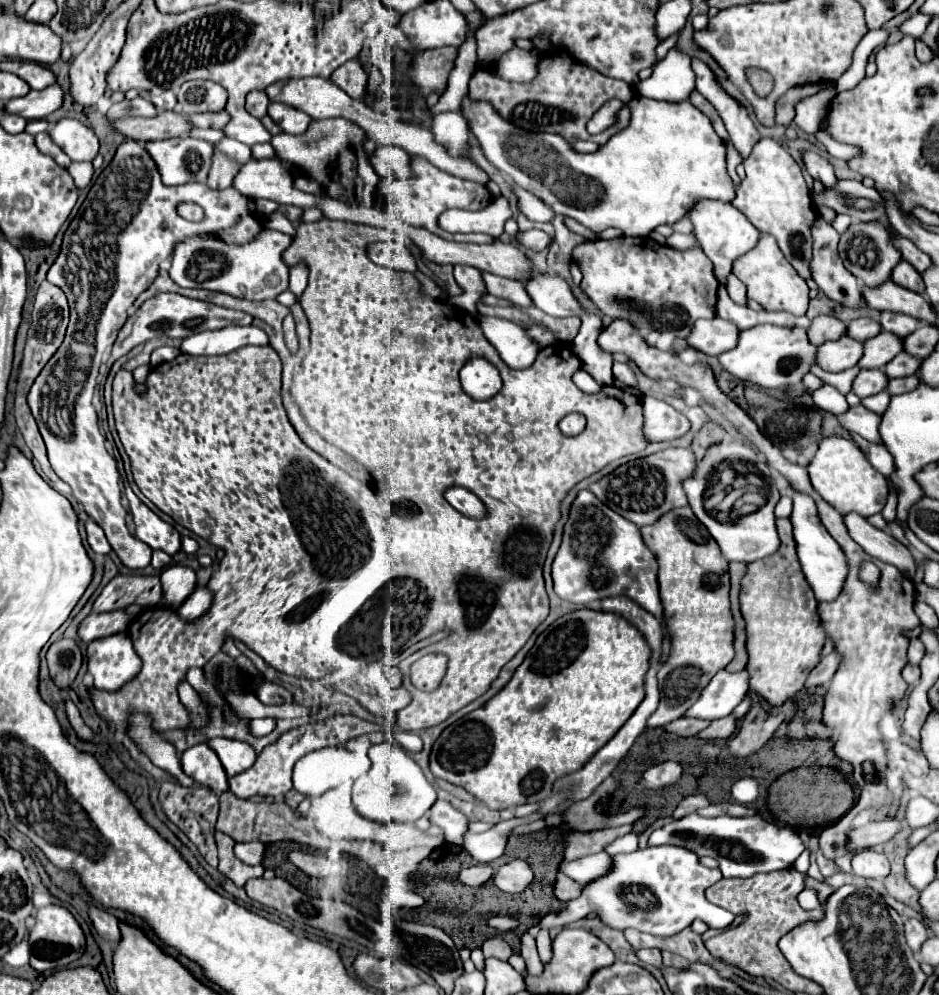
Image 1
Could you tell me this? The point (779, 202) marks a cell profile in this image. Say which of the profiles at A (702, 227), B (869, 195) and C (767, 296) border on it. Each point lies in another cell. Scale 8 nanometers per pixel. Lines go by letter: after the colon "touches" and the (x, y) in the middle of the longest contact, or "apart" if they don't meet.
A: touches (745, 217)
B: touches (812, 200)
C: touches (783, 255)

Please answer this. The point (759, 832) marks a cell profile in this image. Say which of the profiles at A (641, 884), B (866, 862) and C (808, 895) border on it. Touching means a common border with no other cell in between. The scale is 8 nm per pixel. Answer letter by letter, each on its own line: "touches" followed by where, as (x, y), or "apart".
A: touches (677, 846)
B: apart
C: apart

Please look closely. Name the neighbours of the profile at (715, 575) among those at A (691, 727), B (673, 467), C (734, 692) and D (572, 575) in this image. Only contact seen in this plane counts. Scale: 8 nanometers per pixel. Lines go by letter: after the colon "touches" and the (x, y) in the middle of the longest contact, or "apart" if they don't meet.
A: touches (673, 720)
B: touches (664, 514)
C: touches (701, 690)
D: touches (656, 571)

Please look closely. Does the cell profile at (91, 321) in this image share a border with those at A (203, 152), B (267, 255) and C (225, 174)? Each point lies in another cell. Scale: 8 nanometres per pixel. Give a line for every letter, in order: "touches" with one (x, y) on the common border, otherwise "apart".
A: touches (160, 176)
B: touches (214, 239)
C: touches (217, 189)

